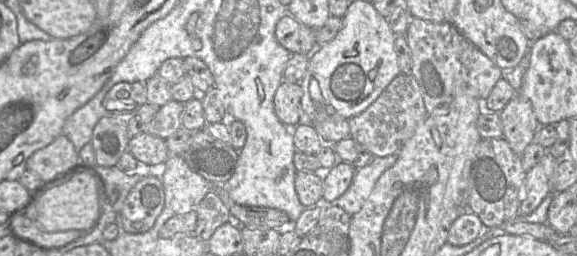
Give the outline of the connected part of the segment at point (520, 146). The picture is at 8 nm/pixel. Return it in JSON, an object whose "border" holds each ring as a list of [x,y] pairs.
{"border":[[[517,92],[499,115],[503,137],[511,149],[522,156],[540,127],[530,100]]]}

